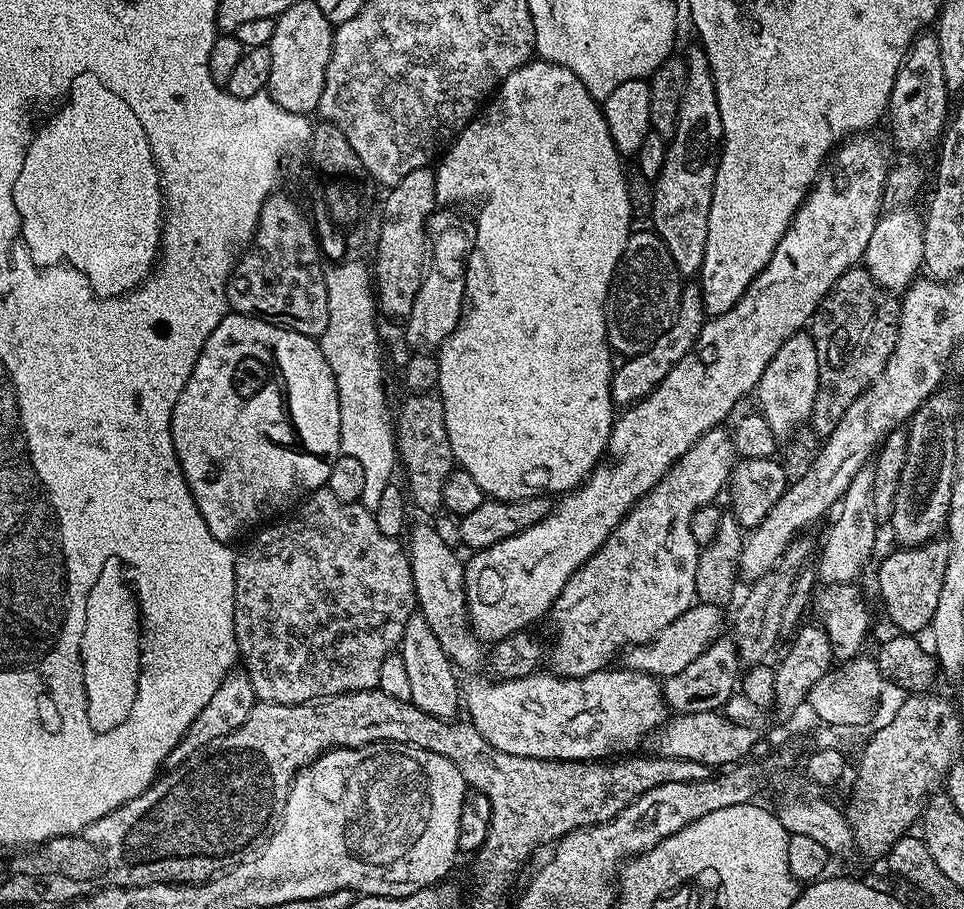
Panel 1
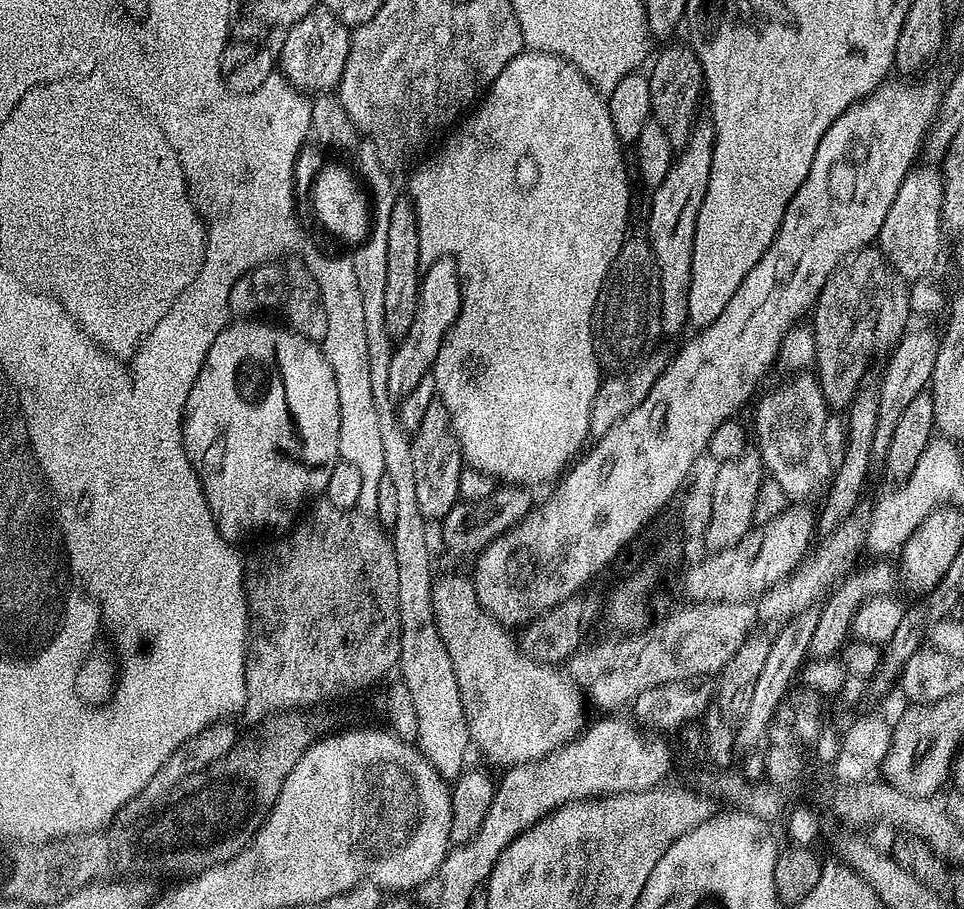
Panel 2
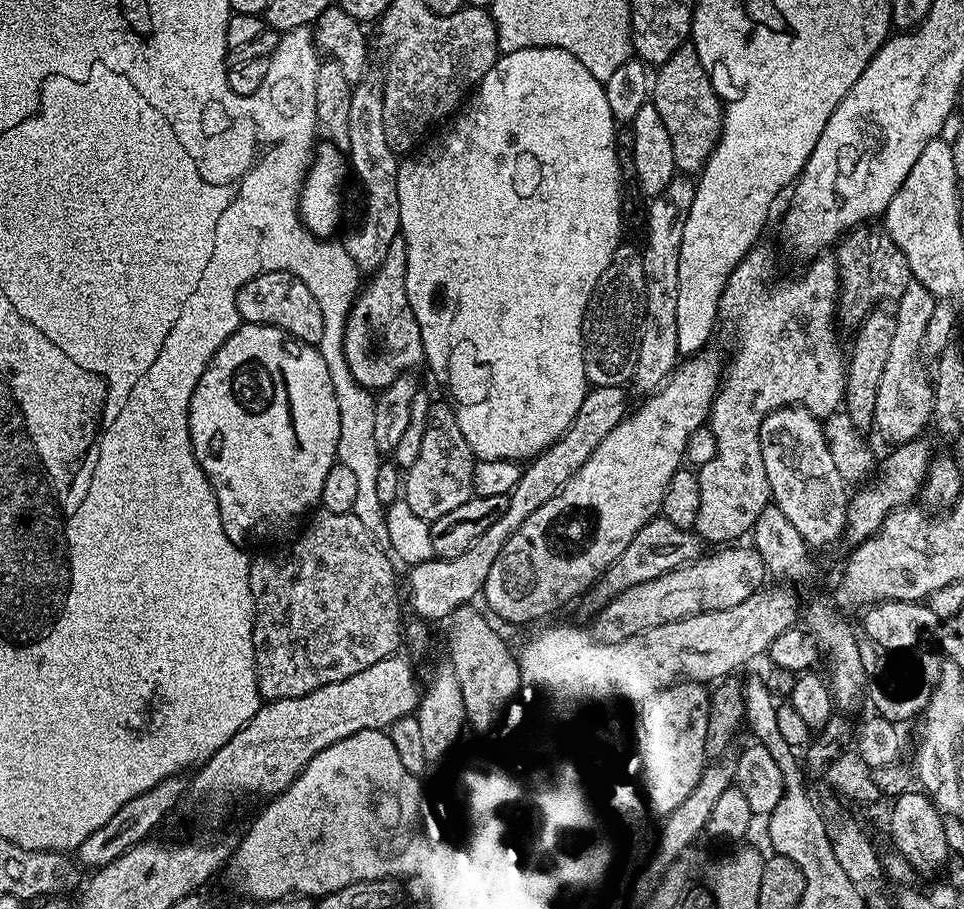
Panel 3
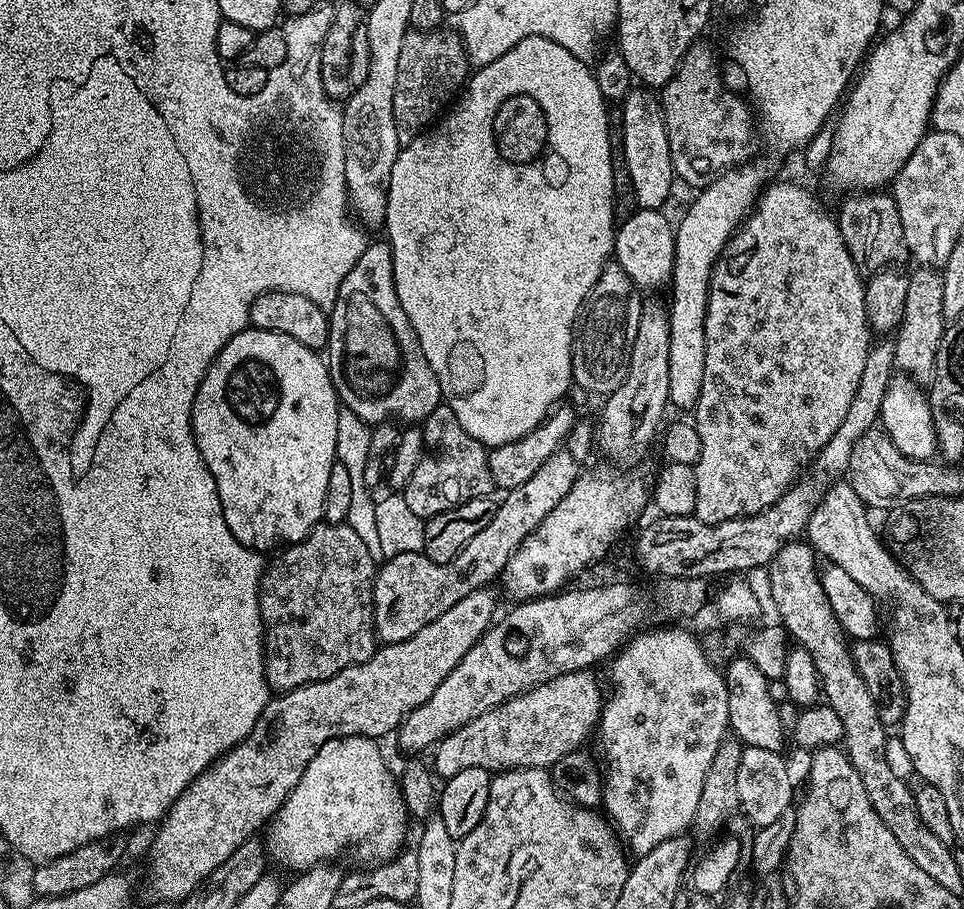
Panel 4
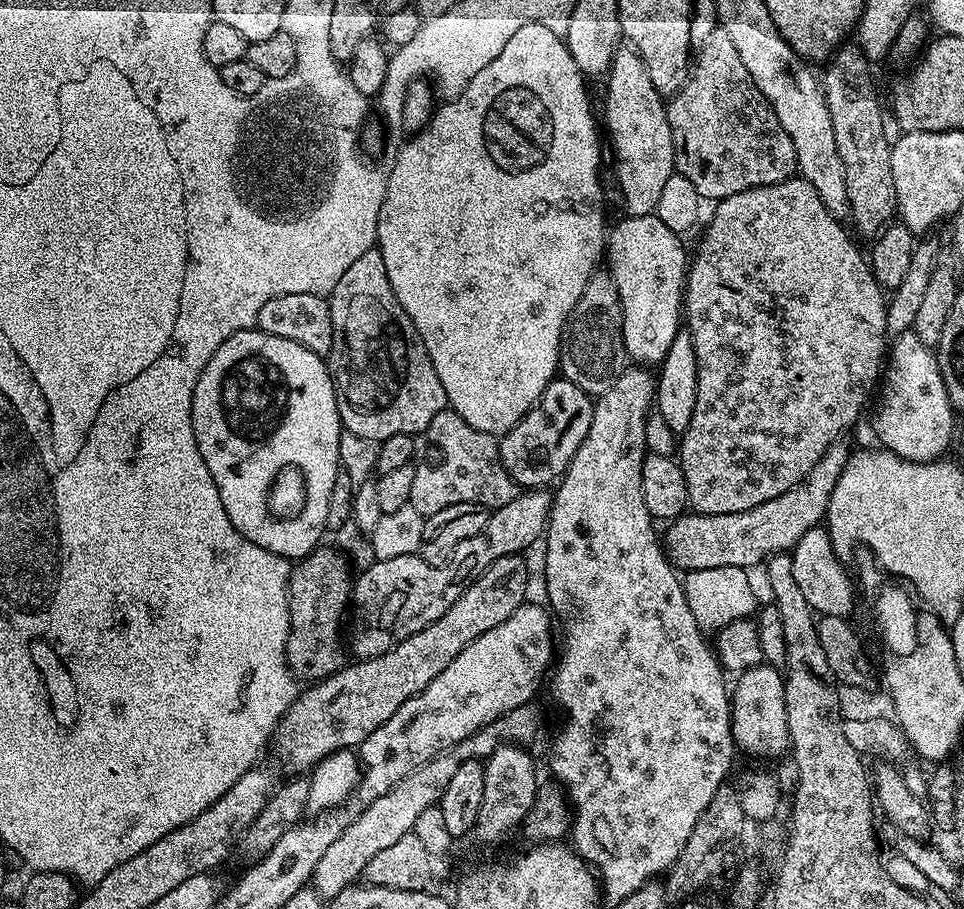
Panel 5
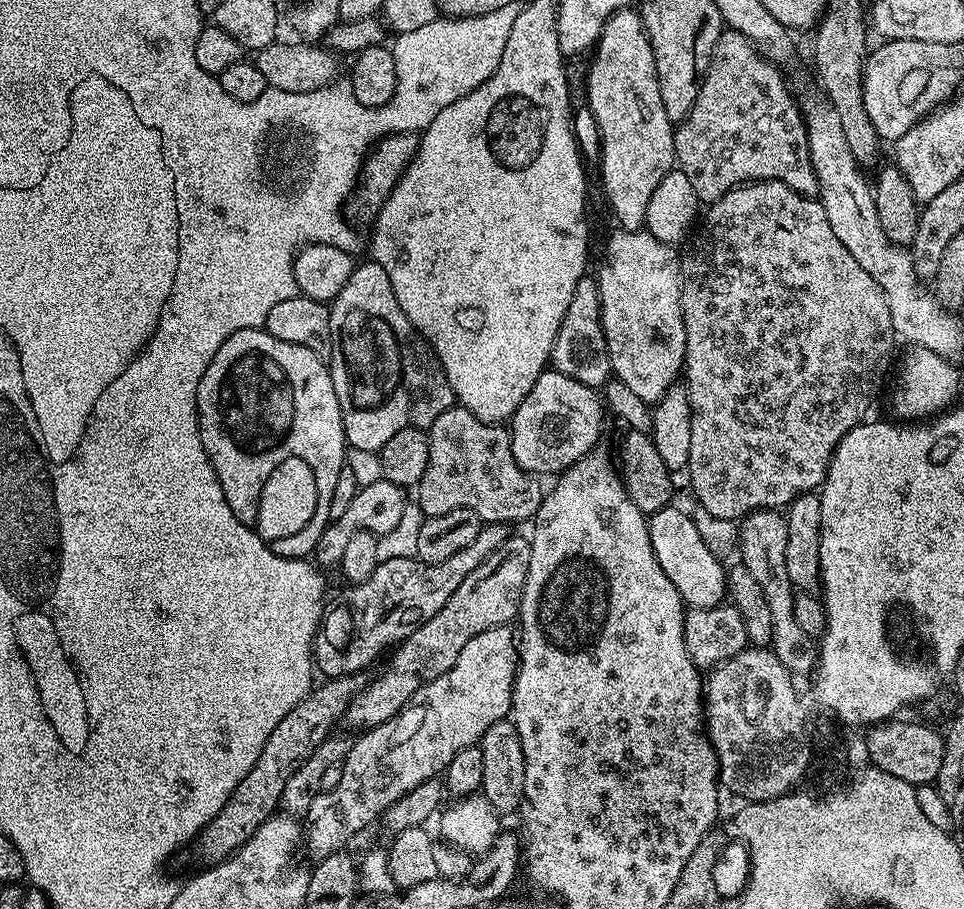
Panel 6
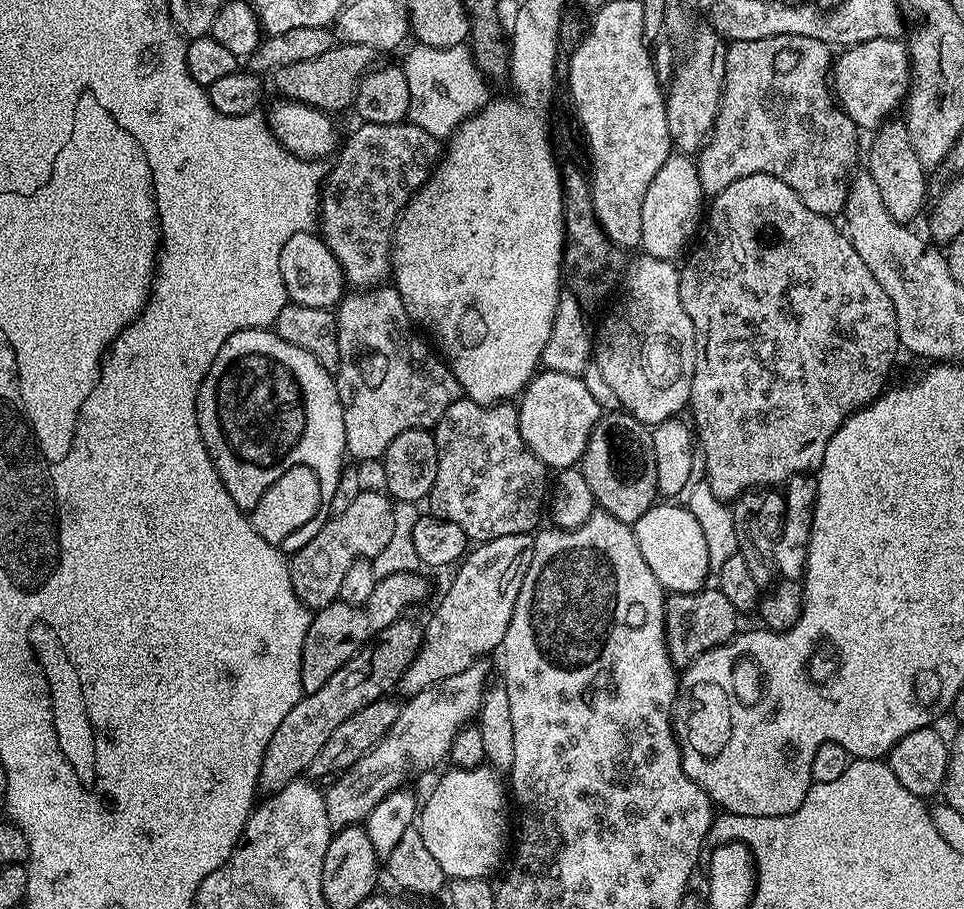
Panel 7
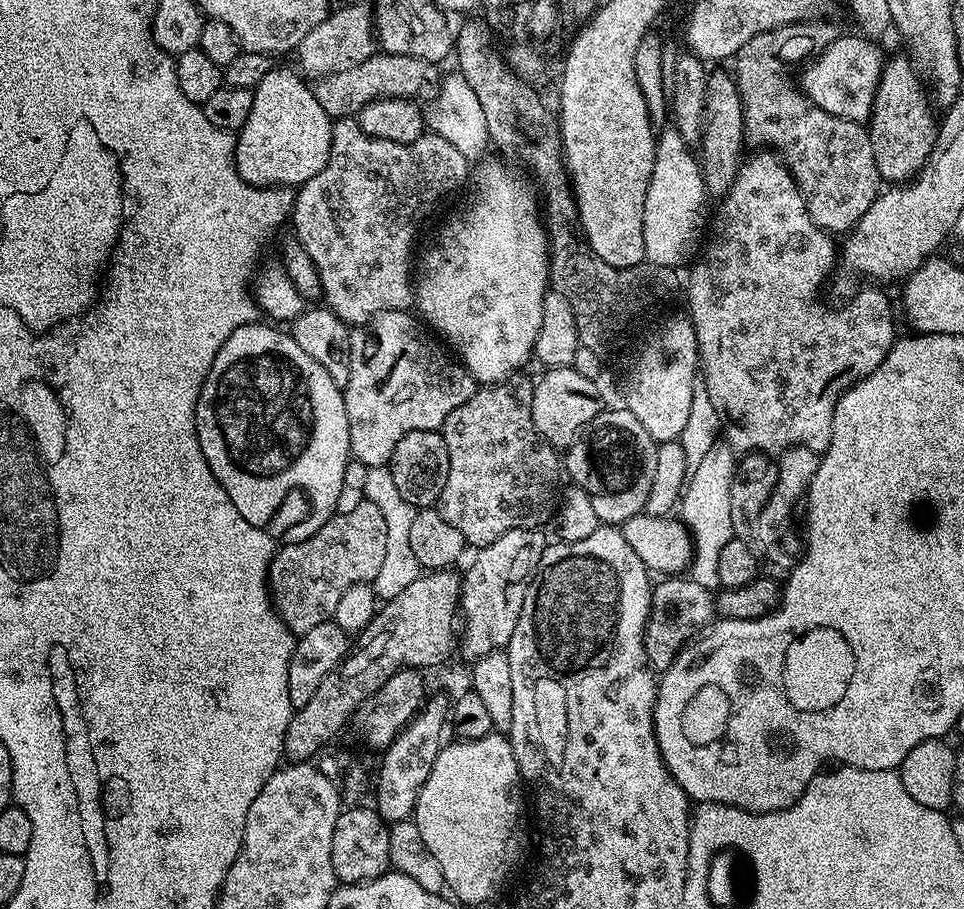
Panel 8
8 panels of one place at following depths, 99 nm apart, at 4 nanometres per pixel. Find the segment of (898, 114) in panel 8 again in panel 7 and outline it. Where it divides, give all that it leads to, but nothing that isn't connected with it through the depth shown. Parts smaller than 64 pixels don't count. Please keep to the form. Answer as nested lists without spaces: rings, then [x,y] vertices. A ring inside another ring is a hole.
[[[889,119],[875,129],[873,136],[876,137],[868,148],[866,170],[870,178],[874,178],[874,186],[878,186],[878,194],[886,210],[900,224],[911,225],[912,219],[924,208],[924,199],[928,196],[928,184],[924,181],[926,170],[922,162],[918,162],[918,154],[914,154],[907,123],[903,119],[896,119]]]

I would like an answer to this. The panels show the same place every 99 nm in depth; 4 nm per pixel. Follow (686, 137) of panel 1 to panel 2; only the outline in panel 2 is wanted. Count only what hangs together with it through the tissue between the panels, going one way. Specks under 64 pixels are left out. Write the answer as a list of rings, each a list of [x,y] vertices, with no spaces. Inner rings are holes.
[[[700,118],[692,125],[690,138],[684,148],[675,153],[666,178],[651,193],[652,205],[648,208],[647,241],[652,245],[658,266],[660,283],[661,333],[680,332],[688,324],[690,306],[690,262],[694,262],[694,234],[698,222],[698,210],[706,198],[706,186],[710,182],[710,166],[714,162],[716,125],[711,119]]]

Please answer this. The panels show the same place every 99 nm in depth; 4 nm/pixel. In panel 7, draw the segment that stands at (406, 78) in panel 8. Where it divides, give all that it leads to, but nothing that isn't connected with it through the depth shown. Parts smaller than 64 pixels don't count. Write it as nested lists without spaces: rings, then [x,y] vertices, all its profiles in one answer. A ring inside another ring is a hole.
[[[341,43],[312,60],[294,62],[280,67],[273,73],[272,79],[281,97],[302,102],[332,114],[347,105],[349,107],[355,101],[356,88],[360,85],[360,79],[371,69],[375,63],[374,59],[376,59],[376,53],[370,46]]]

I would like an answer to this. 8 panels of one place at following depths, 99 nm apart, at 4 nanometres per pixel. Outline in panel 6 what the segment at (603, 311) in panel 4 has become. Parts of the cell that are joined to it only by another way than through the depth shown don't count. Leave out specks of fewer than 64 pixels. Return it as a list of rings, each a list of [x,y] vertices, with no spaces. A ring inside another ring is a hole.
[[[586,274],[574,286],[574,298],[566,306],[566,314],[558,326],[558,334],[552,347],[551,367],[557,372],[582,382],[582,386],[593,390],[603,389],[612,376],[612,363],[606,350],[606,338],[602,330],[600,313],[600,285],[591,275]]]

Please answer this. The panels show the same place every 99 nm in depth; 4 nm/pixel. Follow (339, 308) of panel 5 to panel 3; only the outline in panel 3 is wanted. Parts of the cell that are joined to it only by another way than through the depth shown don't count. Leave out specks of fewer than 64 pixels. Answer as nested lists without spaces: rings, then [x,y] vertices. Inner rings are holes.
[[[401,235],[396,236],[394,242],[390,242],[390,251],[386,253],[386,258],[382,258],[382,266],[378,266],[376,271],[367,277],[356,301],[352,303],[344,331],[344,353],[350,366],[350,374],[354,374],[356,381],[369,390],[384,389],[400,376],[411,373],[411,368],[425,363],[418,318],[410,306],[410,298],[406,292],[406,246]]]

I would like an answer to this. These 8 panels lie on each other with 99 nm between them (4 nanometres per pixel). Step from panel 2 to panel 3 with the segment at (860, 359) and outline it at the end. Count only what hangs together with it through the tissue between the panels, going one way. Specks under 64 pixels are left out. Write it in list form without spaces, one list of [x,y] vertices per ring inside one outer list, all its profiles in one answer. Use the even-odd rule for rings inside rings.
[[[883,227],[853,228],[835,245],[834,255],[840,271],[838,320],[841,325],[859,326],[871,314],[872,309],[888,302],[884,300],[889,302],[899,300],[902,290],[906,290],[906,286],[914,283],[910,262],[906,262],[906,254],[902,254],[902,250]]]

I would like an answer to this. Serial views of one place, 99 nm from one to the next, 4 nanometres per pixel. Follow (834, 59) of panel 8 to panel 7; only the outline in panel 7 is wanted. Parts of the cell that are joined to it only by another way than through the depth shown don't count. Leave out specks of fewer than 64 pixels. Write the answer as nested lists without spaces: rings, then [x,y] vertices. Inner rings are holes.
[[[874,38],[874,42],[862,42],[853,48],[845,48],[835,57],[830,73],[830,84],[834,89],[834,99],[840,109],[856,123],[857,129],[875,130],[893,115],[896,107],[905,103],[910,87],[910,65],[908,49],[900,40]]]

